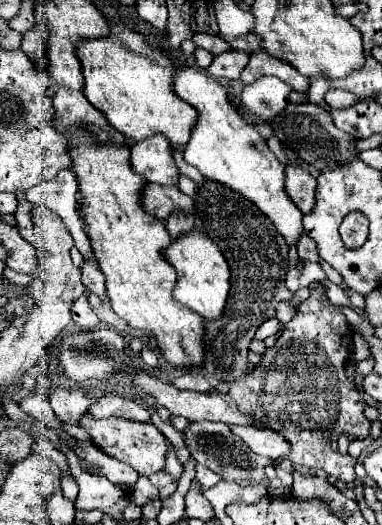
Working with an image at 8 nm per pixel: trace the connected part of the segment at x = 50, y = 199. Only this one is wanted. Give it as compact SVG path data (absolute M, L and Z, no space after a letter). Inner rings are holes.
M71 168L61 170L53 180L47 180L43 184L39 184L39 188L29 190L27 198L31 204L43 204L47 206L53 214L57 214L67 230L71 232L73 240L75 240L75 248L91 262L95 262L95 254L91 250L91 242L87 238L87 234L83 232L83 222L75 210L75 196L77 196L77 180L75 180L75 172Z

